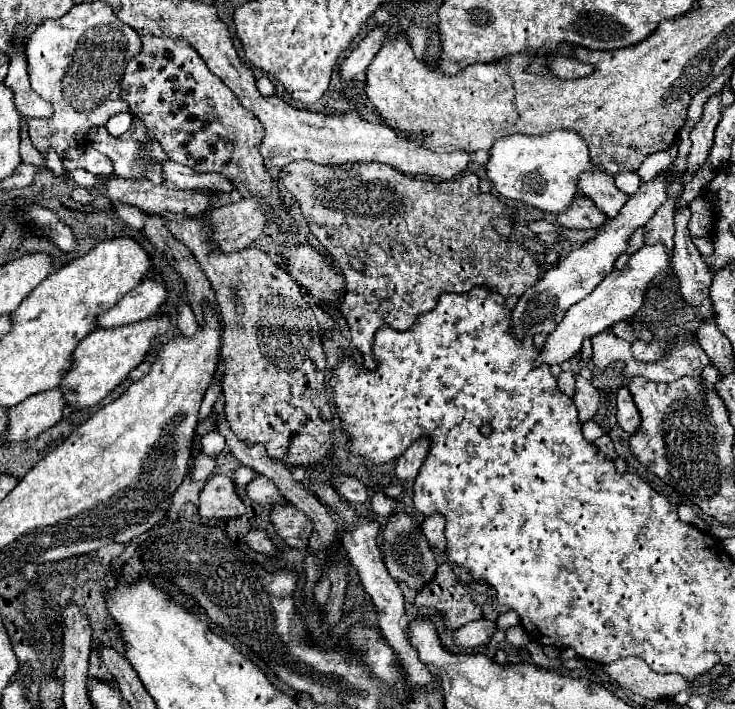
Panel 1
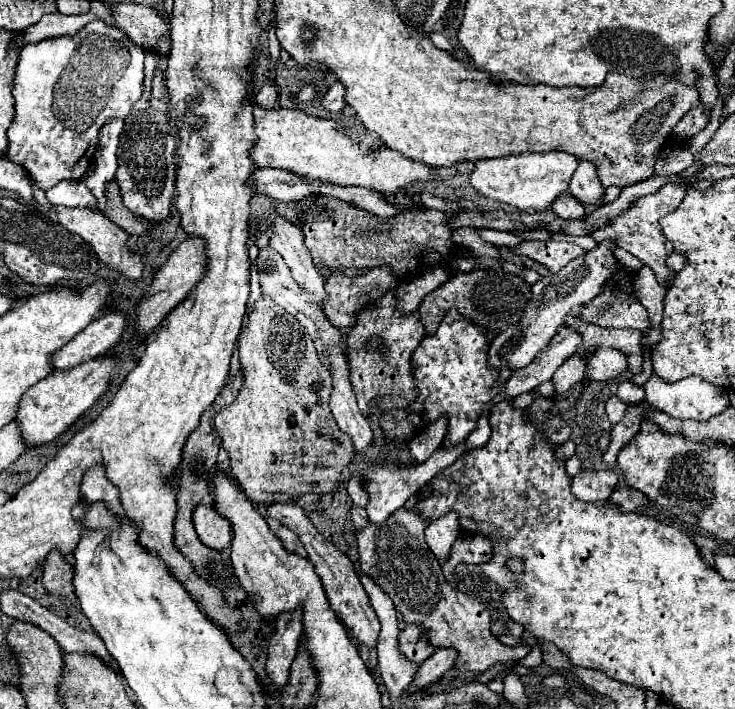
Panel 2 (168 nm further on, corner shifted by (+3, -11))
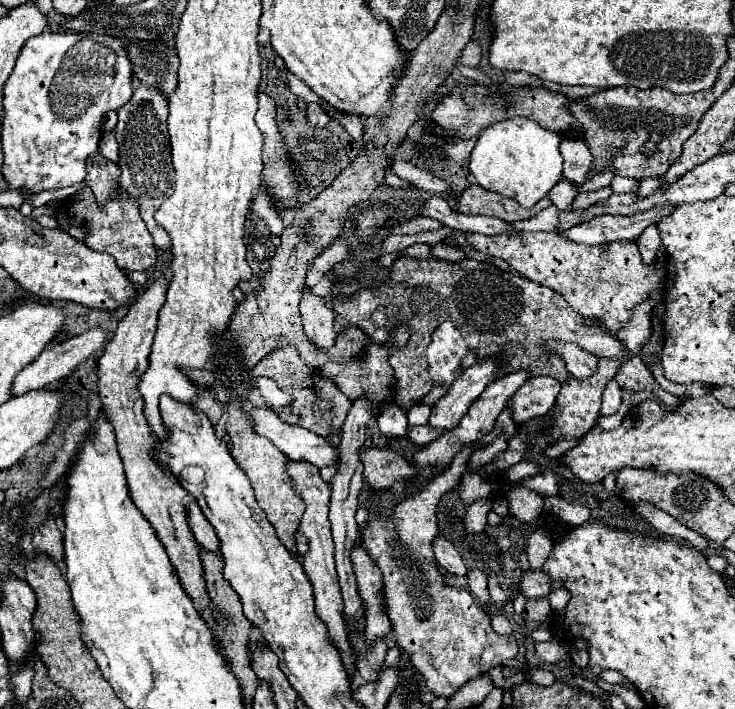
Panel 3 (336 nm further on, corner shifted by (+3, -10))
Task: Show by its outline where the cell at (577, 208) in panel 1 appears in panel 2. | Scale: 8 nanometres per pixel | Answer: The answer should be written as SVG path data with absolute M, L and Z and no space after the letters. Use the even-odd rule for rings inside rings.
M561 195L555 203L553 203L553 213L561 219L581 219L585 215L585 207L571 195Z

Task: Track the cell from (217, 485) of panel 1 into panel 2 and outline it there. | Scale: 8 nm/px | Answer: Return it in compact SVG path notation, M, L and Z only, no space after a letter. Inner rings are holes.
M199 505L193 511L193 525L199 539L211 549L225 549L233 539L231 521L217 513L213 505Z

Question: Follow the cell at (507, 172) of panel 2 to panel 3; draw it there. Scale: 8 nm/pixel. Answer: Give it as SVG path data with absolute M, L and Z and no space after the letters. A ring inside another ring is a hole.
M527 116L507 118L495 122L493 126L485 128L483 134L479 134L475 148L471 150L469 172L475 176L481 188L513 198L521 206L531 208L563 178L559 142L559 134L541 128Z

